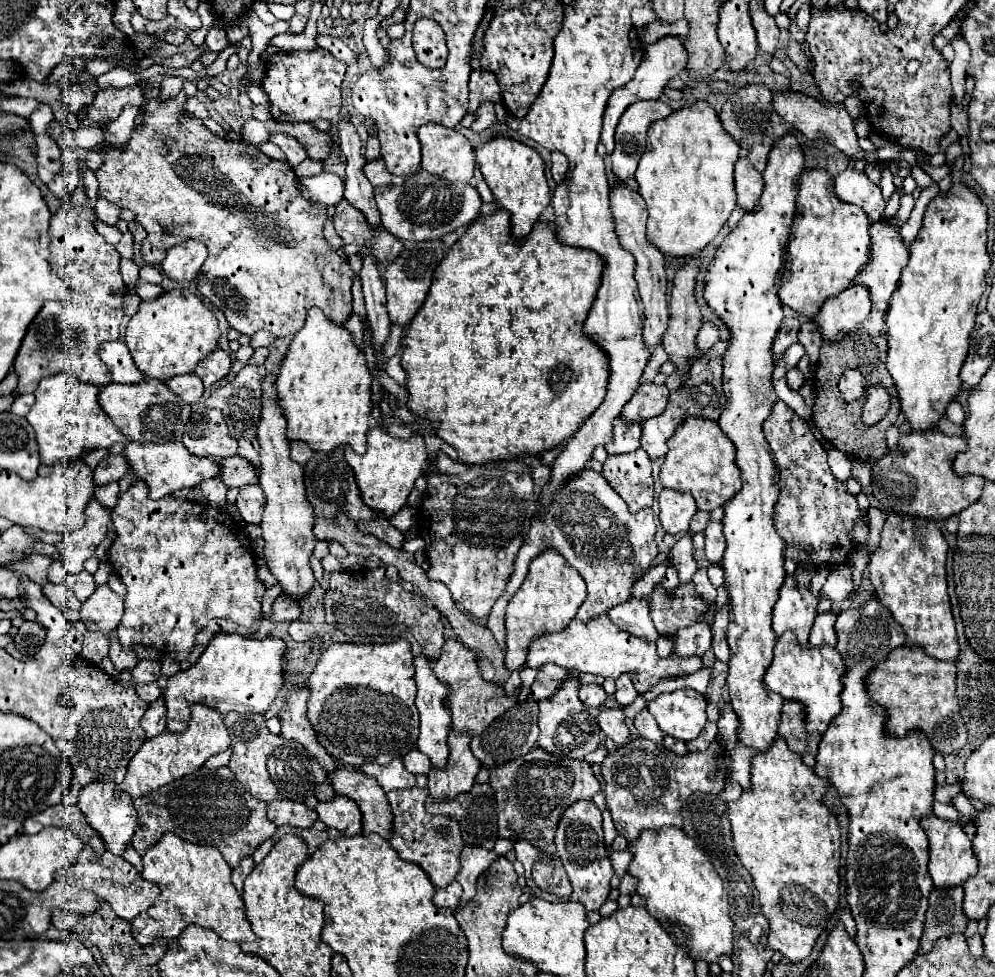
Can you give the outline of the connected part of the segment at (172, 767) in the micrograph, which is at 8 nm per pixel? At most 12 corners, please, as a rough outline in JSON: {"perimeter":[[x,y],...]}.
{"perimeter":[[221,713],[143,741],[119,789],[147,795],[227,751]]}

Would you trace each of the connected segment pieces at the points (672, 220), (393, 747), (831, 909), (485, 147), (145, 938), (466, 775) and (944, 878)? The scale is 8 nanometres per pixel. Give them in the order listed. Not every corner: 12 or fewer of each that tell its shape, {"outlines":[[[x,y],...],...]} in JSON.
{"outlines":[[[695,101],[647,131],[647,239],[691,257],[735,205],[739,145]],[[333,643],[307,715],[339,763],[417,747],[413,653]],[[781,737],[729,803],[769,947],[811,955],[841,899],[829,781]],[[495,135],[475,157],[525,237],[551,201],[533,147]],[[163,835],[141,857],[161,889],[137,915],[141,945],[189,923],[251,941],[231,867],[209,845]],[[449,731],[447,765],[429,771],[433,797],[471,789],[481,763],[471,737]],[[931,815],[929,875],[957,887],[977,873],[971,841],[959,823]]]}

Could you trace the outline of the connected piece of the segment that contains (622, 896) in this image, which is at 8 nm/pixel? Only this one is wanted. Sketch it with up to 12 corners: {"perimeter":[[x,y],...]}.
{"perimeter":[[627,871],[619,883],[619,909],[635,893],[637,879]]}

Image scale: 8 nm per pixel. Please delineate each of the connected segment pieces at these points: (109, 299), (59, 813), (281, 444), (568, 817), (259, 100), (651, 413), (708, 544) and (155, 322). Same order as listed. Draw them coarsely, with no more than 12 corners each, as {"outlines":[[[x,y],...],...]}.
{"outlines":[[[85,189],[51,221],[71,301],[47,301],[11,365],[15,395],[63,371],[111,383],[121,255]],[[77,805],[49,807],[25,821],[25,833],[45,825],[67,827],[97,855],[105,853],[103,839],[87,827]],[[263,377],[257,441],[271,573],[297,599],[315,583],[317,543],[303,467]],[[573,803],[555,833],[571,901],[597,911],[613,875],[601,811]],[[251,86],[247,94],[256,105],[269,105],[261,86]],[[643,383],[623,407],[623,419],[645,423],[669,401],[669,389]],[[717,521],[705,527],[705,555],[719,563],[725,551],[723,527]],[[187,289],[143,301],[125,331],[139,371],[193,373],[215,315]]]}

